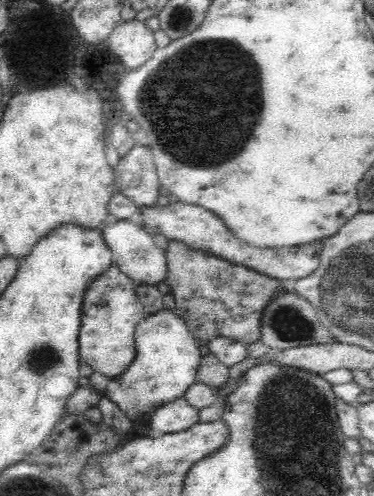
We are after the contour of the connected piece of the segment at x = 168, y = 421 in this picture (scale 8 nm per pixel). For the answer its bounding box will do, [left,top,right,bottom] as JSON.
[149,398,199,432]

